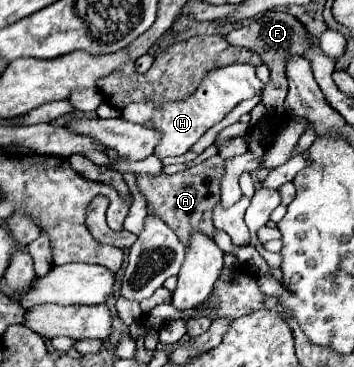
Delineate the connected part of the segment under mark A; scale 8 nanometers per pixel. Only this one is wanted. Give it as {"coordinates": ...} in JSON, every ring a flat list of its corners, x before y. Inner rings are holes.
{"coordinates":[[220,154,210,156,208,160,194,164,178,174,136,174,136,186,140,194,146,198,150,214,156,214,166,222,168,228,174,230,178,240,188,246,194,232,202,232,208,238,214,238,212,214,216,204,220,202,220,182,224,178,224,158]]}

